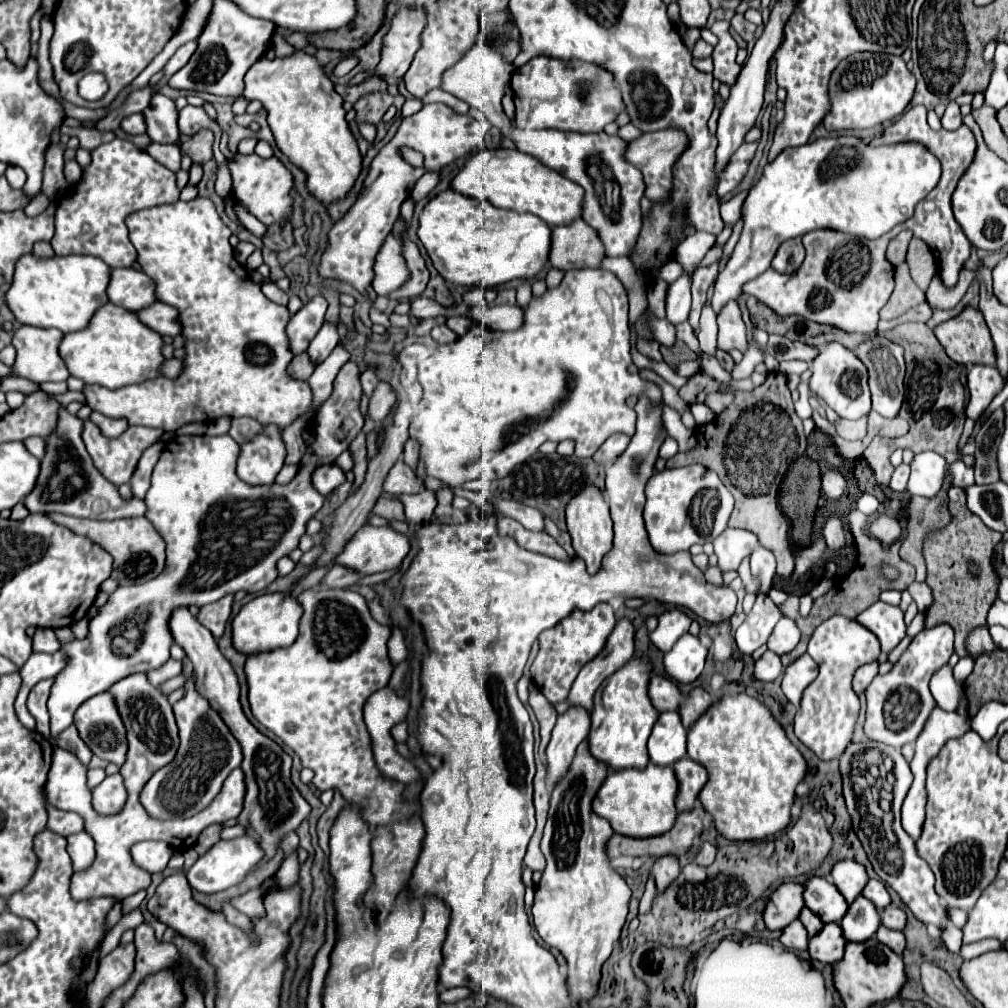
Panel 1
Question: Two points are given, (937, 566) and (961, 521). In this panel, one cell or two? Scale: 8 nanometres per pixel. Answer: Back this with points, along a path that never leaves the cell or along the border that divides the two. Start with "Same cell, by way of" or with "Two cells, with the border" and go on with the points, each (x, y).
Same cell, by way of (943, 542)

